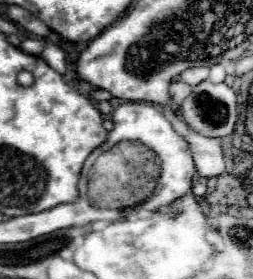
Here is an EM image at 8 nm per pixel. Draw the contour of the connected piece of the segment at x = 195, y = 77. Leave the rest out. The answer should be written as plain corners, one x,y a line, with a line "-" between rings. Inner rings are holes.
192,67
180,75
180,81
188,83
188,85
198,85
206,79
208,79
208,67

